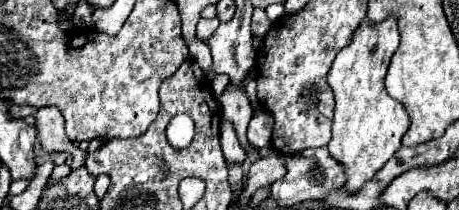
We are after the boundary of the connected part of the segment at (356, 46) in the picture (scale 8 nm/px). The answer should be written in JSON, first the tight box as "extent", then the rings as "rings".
{"extent":[328,16,410,194],"rings":[[[390,16],[376,26],[364,20],[354,32],[352,42],[338,52],[328,72],[328,84],[336,100],[328,152],[344,168],[346,182],[342,188],[348,194],[360,190],[362,184],[368,182],[402,148],[402,136],[410,126],[404,106],[384,88],[386,70],[398,44],[400,34],[396,18]]]}

